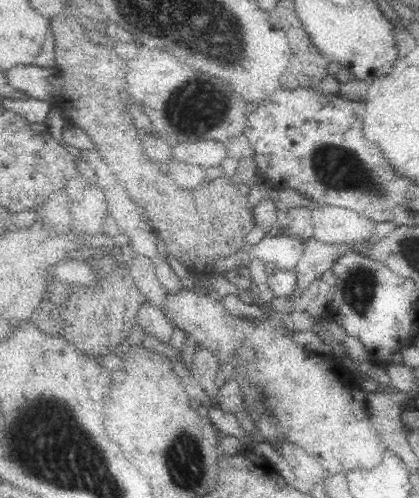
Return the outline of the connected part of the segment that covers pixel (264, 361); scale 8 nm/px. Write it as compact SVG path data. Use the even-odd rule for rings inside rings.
M182 290L179 295L166 294L166 313L174 326L190 333L199 346L209 350L221 368L228 370L242 393L244 414L252 422L258 439L277 448L279 441L300 446L328 474L346 474L352 470L372 470L384 460L384 444L369 419L366 392L359 384L354 368L328 354L309 352L294 341L293 332L284 325L281 316L267 309L264 317L235 317L228 313L220 299L213 294L198 295ZM245 344L252 352L251 359L236 355L236 348Z

